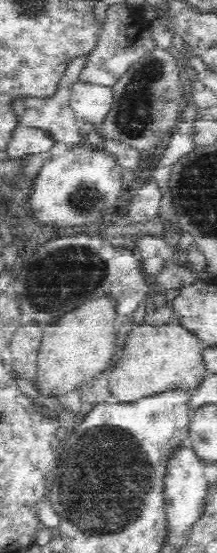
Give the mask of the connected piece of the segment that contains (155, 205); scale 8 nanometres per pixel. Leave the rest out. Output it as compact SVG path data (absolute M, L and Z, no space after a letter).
M149 177L149 181L145 185L141 183L141 189L137 189L131 199L128 207L129 212L127 213L128 218L133 222L141 221L141 223L153 219L159 215L161 201L163 201L161 184Z

